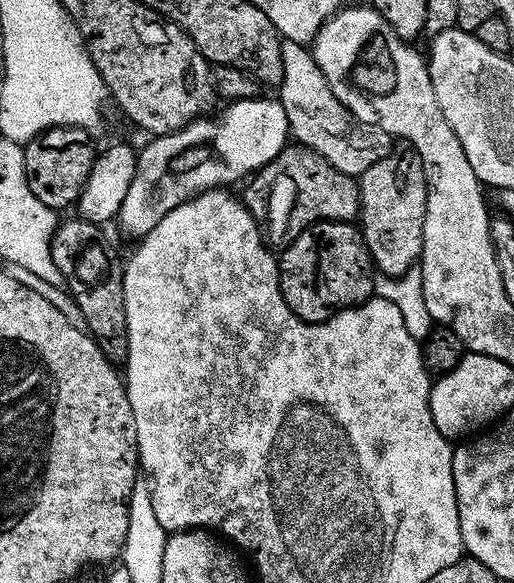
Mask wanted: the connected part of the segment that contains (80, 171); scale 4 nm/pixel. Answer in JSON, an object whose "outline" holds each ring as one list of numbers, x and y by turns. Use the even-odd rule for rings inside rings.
{"outline":[[52,127,50,131,35,136,23,147,23,168,29,189,37,201,46,207,62,209,80,202,81,196,91,177,91,167,96,152,91,152,82,130,65,127]]}

